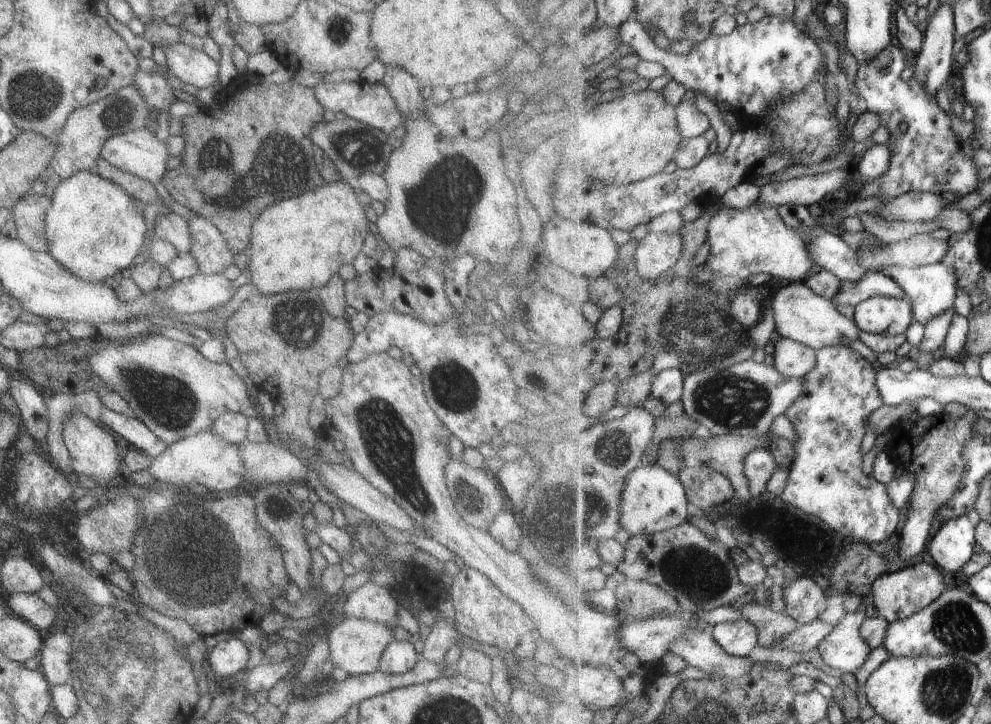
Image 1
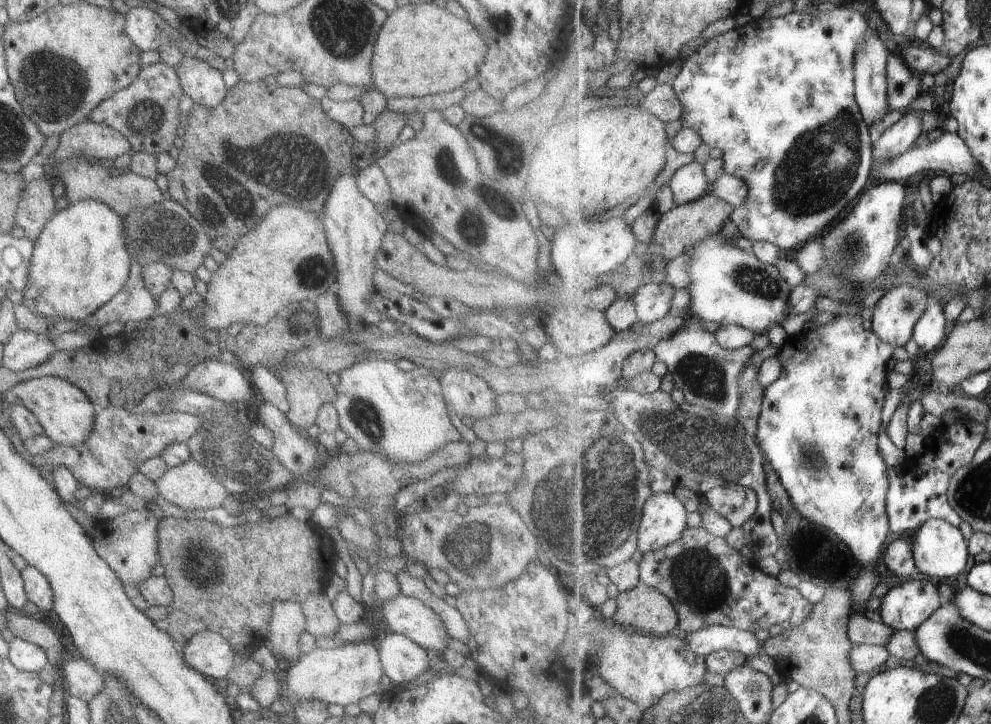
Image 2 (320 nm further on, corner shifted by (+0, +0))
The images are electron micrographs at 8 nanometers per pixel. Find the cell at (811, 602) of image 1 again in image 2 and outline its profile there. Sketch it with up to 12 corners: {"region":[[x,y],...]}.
{"region":[[687,527],[645,554],[641,582],[680,633],[792,629],[815,605]]}

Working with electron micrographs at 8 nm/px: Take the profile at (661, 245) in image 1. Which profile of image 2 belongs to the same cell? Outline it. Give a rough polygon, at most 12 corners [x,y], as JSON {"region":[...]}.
{"region":[[718,196],[662,213],[650,250],[668,262],[718,235],[734,207]]}

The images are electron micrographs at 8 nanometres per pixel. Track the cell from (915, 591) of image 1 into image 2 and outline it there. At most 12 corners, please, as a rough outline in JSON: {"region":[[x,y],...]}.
{"region":[[899,581],[881,605],[894,631],[915,632],[941,606],[938,584]]}

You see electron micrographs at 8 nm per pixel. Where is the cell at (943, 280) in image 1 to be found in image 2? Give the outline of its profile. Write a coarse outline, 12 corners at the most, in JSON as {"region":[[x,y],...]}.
{"region":[[930,299],[912,339],[925,352],[945,342],[948,318],[941,300]]}

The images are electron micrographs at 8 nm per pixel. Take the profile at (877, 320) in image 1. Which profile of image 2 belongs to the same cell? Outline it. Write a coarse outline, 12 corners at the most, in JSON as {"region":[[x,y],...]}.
{"region":[[893,286],[874,306],[873,332],[904,347],[931,299]]}

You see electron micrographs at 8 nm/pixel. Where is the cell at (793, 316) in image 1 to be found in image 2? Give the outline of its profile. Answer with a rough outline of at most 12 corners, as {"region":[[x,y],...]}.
{"region":[[753,248],[690,251],[688,311],[766,333],[793,286]]}

